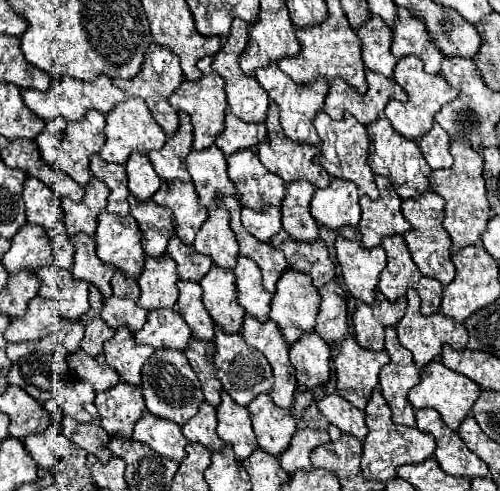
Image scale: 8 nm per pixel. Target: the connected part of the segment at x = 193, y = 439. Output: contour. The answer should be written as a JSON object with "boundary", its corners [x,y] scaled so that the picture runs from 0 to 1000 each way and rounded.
{"boundary":[[[406,819],[398,827],[398,839],[362,876],[366,876],[366,888],[382,904],[406,904],[414,916],[434,916],[438,921],[450,904],[438,896],[430,872],[434,872],[430,831],[422,831],[414,819]]]}

